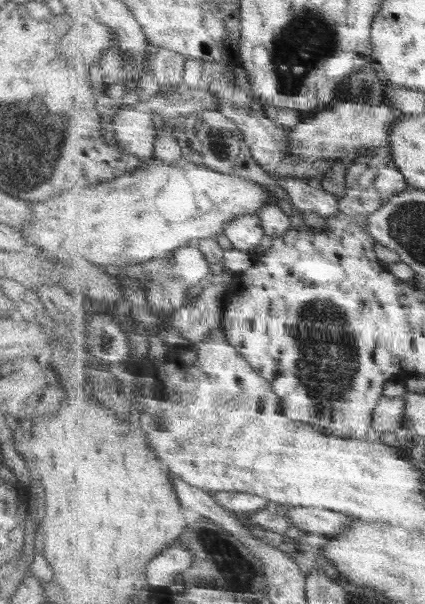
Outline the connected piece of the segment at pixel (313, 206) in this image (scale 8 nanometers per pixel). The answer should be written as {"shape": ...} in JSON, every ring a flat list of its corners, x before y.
{"shape":[[279,177,280,186,287,190,295,207,301,212,316,212,329,218,336,215,340,209,340,200,323,187,315,188,309,181,301,177]]}

